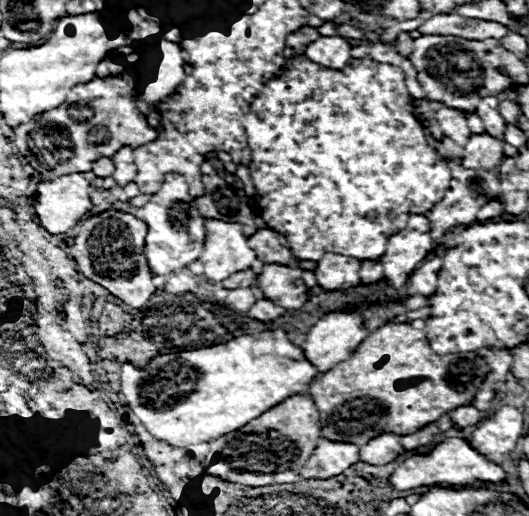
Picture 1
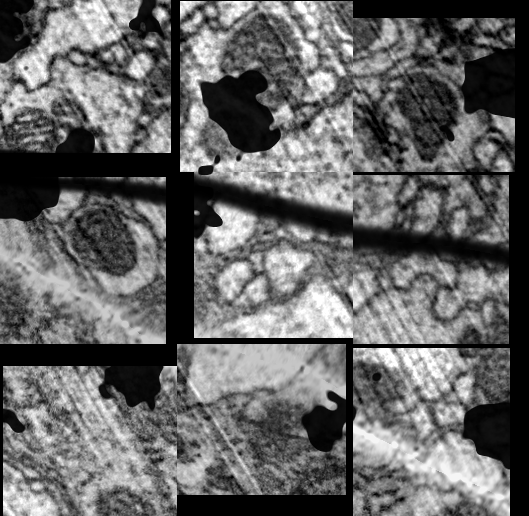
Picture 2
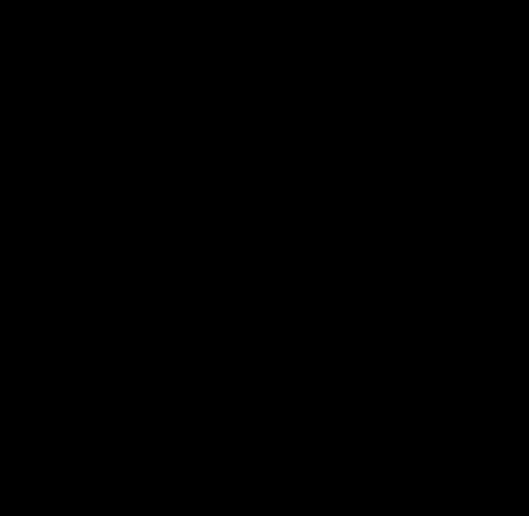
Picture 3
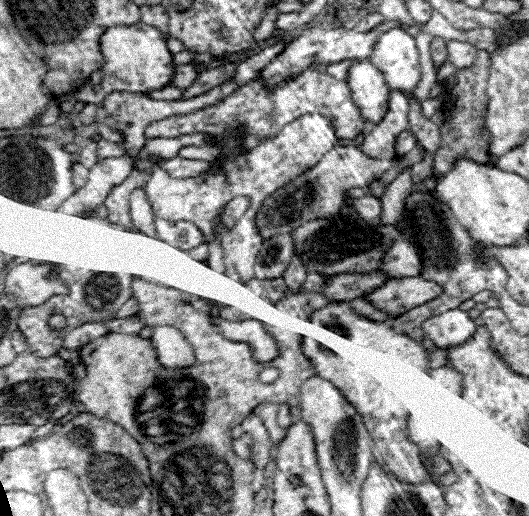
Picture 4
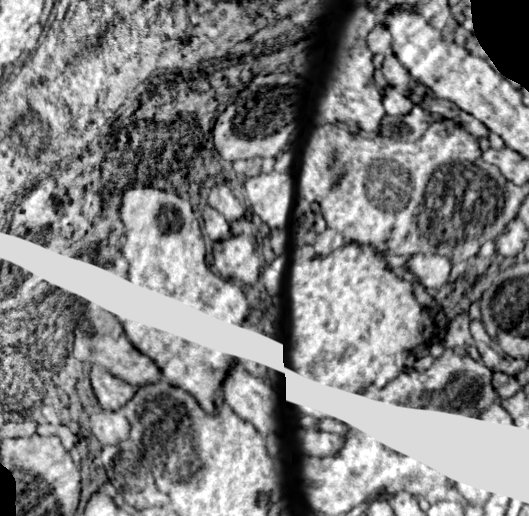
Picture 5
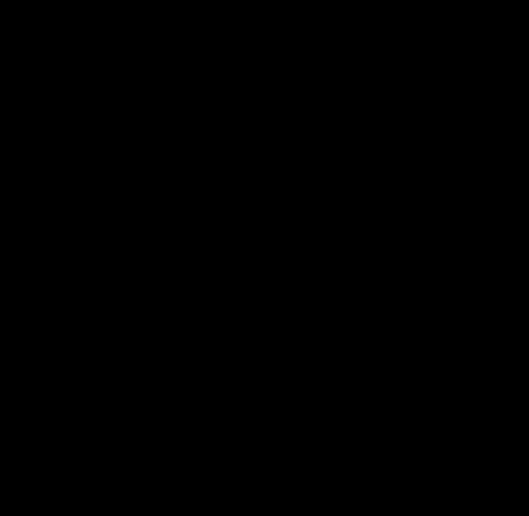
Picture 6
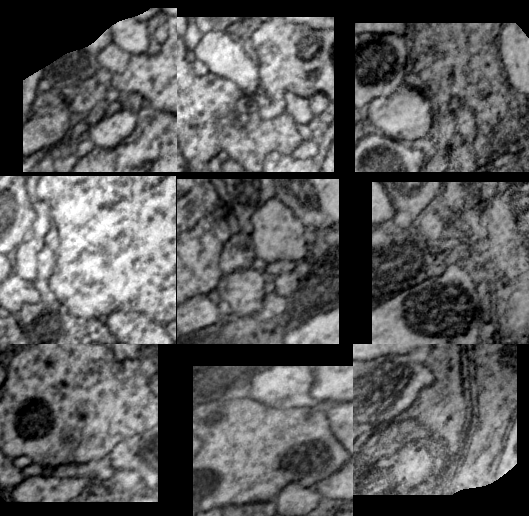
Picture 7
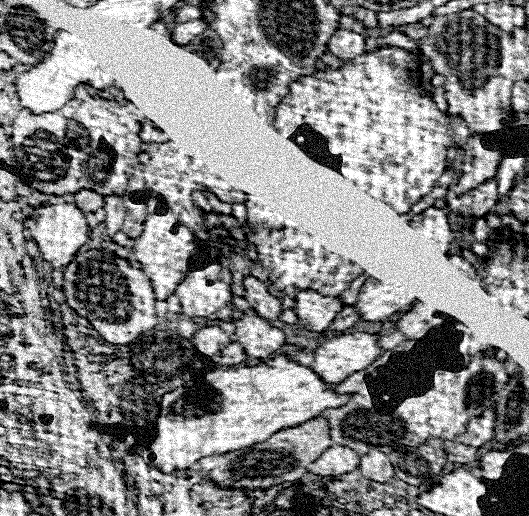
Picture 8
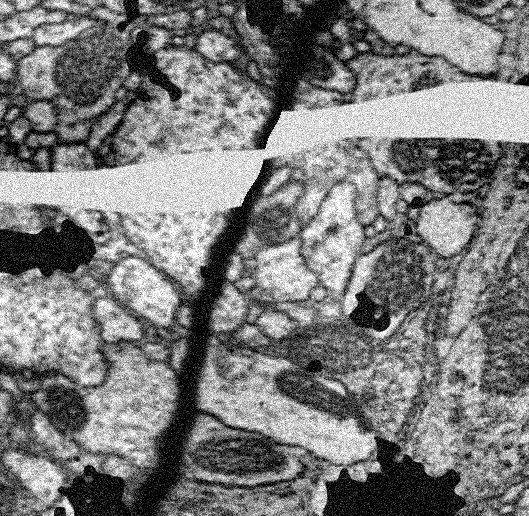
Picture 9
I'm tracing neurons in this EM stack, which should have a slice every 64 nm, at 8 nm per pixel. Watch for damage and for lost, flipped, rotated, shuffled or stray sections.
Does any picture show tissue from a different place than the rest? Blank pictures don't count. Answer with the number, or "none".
4

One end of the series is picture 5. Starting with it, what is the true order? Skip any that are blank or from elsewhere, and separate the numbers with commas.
5, 2, 8, 9, 1, 7

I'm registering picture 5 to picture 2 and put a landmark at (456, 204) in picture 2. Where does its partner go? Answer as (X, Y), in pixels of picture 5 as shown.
(338, 478)

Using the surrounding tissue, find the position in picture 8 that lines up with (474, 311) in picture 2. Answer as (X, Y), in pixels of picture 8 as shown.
(492, 354)

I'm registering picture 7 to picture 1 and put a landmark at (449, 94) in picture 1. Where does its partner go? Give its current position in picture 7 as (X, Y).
(17, 234)

